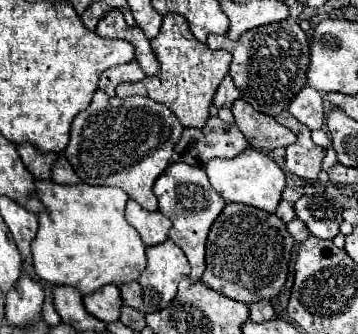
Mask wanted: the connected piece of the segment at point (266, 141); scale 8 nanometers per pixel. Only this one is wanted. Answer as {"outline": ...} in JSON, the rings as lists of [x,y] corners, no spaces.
{"outline":[[[244,100],[234,102],[232,114],[236,126],[256,150],[274,150],[278,146],[288,146],[296,140],[296,136],[288,128],[278,124],[272,116],[256,112]]]}

